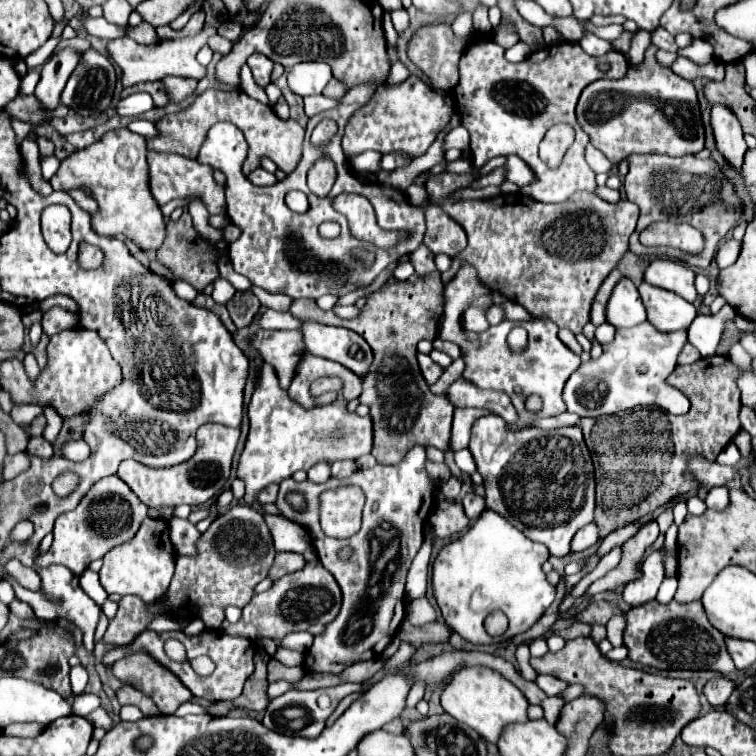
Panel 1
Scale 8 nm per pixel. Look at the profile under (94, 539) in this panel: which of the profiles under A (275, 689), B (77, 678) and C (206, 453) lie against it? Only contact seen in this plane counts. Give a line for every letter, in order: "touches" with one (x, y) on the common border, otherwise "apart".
A: apart
B: apart
C: touches (132, 491)

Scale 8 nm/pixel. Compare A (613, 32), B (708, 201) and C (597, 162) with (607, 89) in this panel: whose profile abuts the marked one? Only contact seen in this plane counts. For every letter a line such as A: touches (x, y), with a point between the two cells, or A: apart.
A: apart
B: touches (659, 154)
C: touches (601, 152)

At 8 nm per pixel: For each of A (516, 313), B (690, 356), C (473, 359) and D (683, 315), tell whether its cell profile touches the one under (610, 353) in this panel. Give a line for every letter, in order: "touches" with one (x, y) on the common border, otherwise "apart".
A: apart
B: touches (679, 353)
C: touches (564, 384)
D: touches (662, 330)

